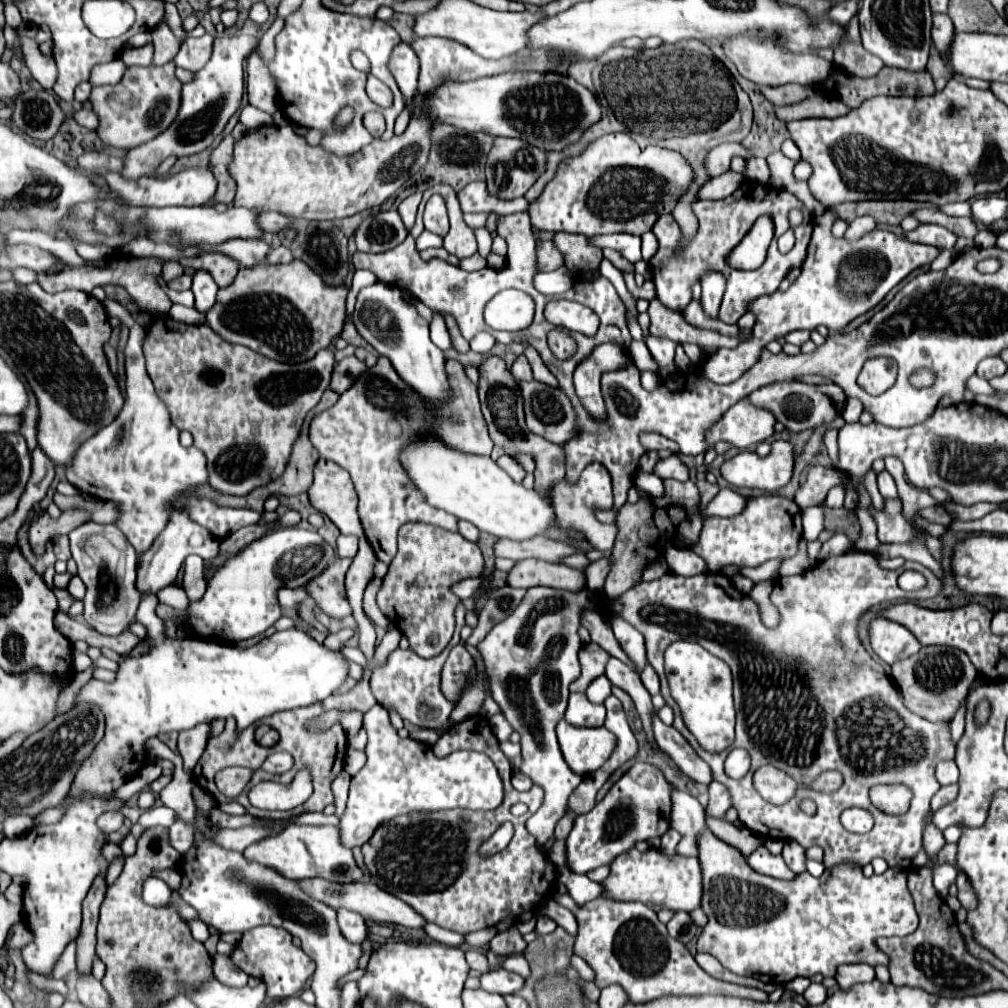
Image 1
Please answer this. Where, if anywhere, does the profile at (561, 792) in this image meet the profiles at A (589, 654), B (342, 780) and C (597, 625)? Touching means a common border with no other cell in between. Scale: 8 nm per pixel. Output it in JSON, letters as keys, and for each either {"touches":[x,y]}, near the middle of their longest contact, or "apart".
{"A":{"touches":[573,681]},"B":"apart","C":{"touches":[582,612]}}

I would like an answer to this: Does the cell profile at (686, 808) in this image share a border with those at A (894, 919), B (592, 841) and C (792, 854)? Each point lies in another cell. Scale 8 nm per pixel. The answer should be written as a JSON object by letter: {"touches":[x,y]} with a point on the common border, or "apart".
{"A":{"touches":[697,841]},"B":{"touches":[671,806]},"C":"apart"}

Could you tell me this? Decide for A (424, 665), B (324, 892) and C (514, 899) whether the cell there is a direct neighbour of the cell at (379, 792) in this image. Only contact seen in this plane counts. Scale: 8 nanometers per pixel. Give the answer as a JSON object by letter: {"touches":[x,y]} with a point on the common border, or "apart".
{"A":{"touches":[382,706]},"B":"apart","C":{"touches":[451,808]}}

